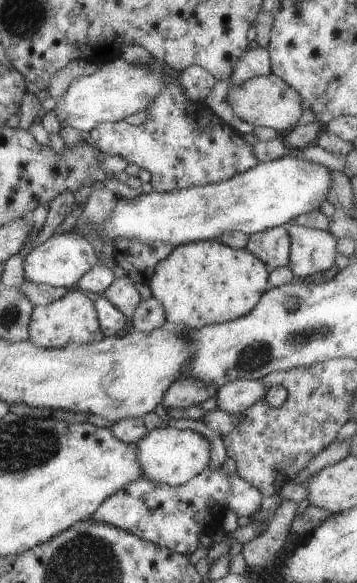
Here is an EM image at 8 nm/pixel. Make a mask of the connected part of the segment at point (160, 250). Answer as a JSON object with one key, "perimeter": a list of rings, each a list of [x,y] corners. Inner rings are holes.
{"perimeter":[[[123,238],[113,241],[112,246],[115,264],[123,270],[125,276],[134,285],[147,285],[155,264],[163,260],[174,247],[173,244],[167,244],[167,242],[145,244],[141,240],[123,240]]]}

